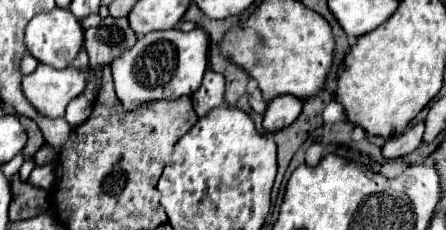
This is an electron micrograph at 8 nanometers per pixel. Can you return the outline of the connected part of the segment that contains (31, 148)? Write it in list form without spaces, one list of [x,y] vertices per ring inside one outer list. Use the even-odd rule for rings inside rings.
[[[19,117],[19,121],[21,121],[21,125],[25,127],[25,131],[27,131],[27,135],[29,135],[29,141],[27,141],[27,145],[25,145],[25,149],[23,149],[23,153],[27,155],[27,157],[33,157],[43,145],[45,145],[45,139],[43,139],[43,133],[39,131],[39,127],[37,127],[37,123],[35,121],[31,121],[29,117]]]

